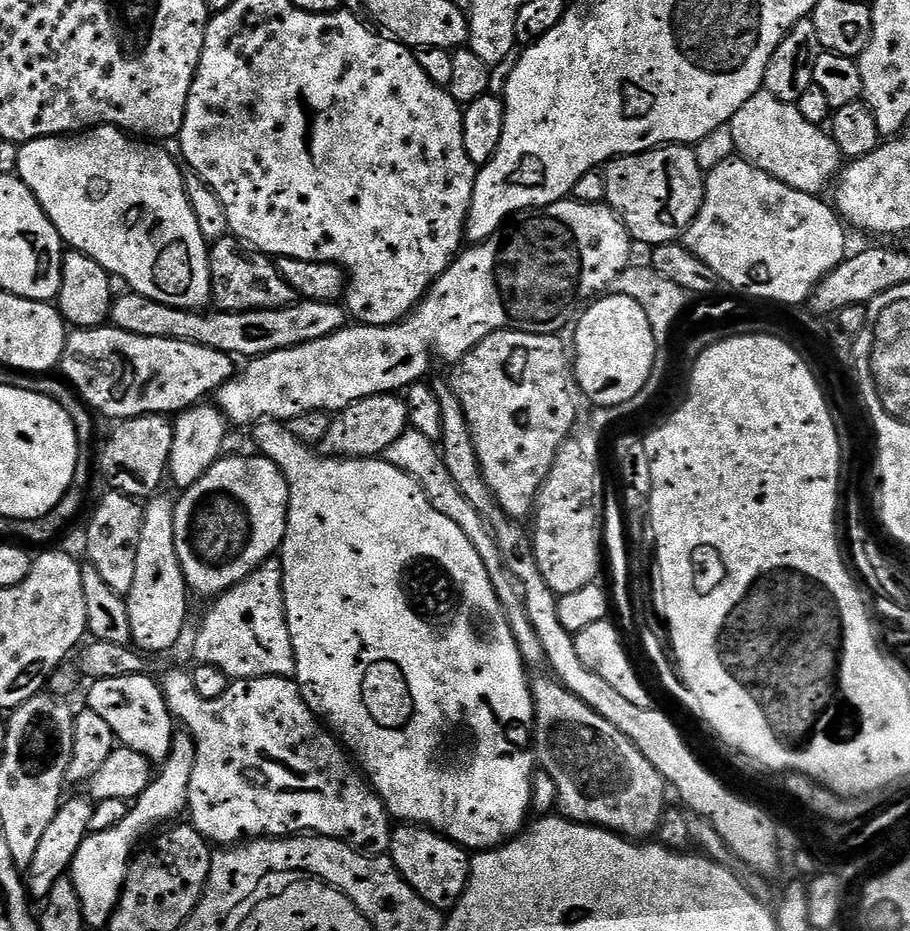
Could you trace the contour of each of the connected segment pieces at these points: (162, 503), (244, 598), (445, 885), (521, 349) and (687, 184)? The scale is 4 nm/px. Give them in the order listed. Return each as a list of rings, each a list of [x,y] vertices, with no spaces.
[[[157,494],[143,505],[142,534],[138,534],[138,562],[134,562],[134,586],[128,595],[132,644],[145,654],[168,652],[180,640],[188,620],[190,589],[174,546],[176,500]]]
[[[278,556],[268,559],[258,571],[217,597],[213,604],[194,638],[192,654],[196,664],[217,666],[230,680],[253,680],[258,677],[289,679],[295,675],[296,659],[285,614],[284,568]]]
[[[401,823],[392,829],[392,841],[387,855],[401,878],[420,895],[431,908],[451,910],[468,889],[472,870],[469,853],[453,840],[448,840],[430,828]]]
[[[505,330],[478,342],[474,350],[455,361],[453,368],[456,369],[450,375],[452,393],[462,402],[462,410],[466,410],[466,422],[474,438],[474,450],[478,452],[486,486],[490,486],[498,506],[509,520],[527,521],[533,515],[536,495],[550,474],[550,466],[554,466],[558,450],[577,427],[573,403],[569,399],[569,387],[574,382],[570,355],[564,351],[556,334],[543,336]]]
[[[666,144],[659,148],[651,148],[648,152],[639,152],[633,156],[618,156],[603,165],[605,194],[607,207],[615,212],[616,217],[628,229],[633,241],[640,240],[647,246],[677,243],[694,222],[704,197],[705,173],[698,166],[698,158],[691,147],[683,144]]]

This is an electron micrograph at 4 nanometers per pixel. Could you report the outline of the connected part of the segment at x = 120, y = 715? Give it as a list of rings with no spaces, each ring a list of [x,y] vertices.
[[[151,675],[127,676],[126,678],[106,678],[95,681],[88,692],[87,707],[94,714],[102,714],[106,722],[110,722],[110,730],[114,730],[117,741],[123,747],[130,750],[138,750],[148,760],[153,762],[163,762],[170,754],[172,745],[172,733],[174,731],[174,717],[169,710],[168,704],[164,700],[164,690],[159,683],[152,681]]]

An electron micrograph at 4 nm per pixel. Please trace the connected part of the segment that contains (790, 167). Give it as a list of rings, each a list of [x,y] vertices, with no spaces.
[[[761,90],[753,94],[750,102],[746,102],[746,106],[742,106],[738,114],[734,114],[730,127],[734,134],[736,151],[743,159],[749,160],[755,168],[778,178],[794,190],[802,190],[811,196],[823,193],[823,188],[828,183],[829,187],[841,171],[842,157],[831,135],[821,125],[806,122],[806,118],[802,118],[795,104],[784,104],[769,92]]]

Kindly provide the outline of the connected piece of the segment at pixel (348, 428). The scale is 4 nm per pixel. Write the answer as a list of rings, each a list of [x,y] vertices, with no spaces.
[[[383,392],[370,398],[362,398],[335,413],[330,422],[330,430],[326,430],[326,438],[322,438],[318,448],[326,456],[371,460],[383,457],[391,443],[396,442],[409,428],[407,399],[400,394]]]

